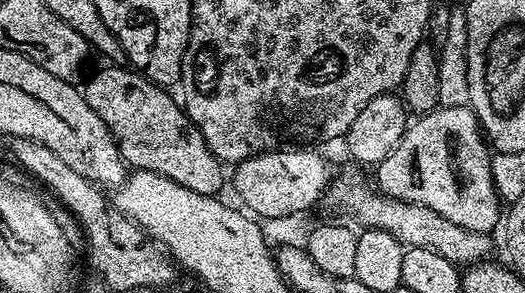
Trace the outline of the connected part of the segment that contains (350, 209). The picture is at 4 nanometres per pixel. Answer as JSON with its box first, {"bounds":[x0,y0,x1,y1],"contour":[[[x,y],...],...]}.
{"bounds":[325,174,492,264],"contour":[[[343,174],[340,178],[338,175],[327,187],[325,202],[328,202],[333,209],[348,214],[352,218],[350,221],[356,227],[385,232],[396,238],[405,248],[429,248],[445,256],[445,260],[456,264],[474,264],[492,257],[491,234],[461,228],[461,224],[453,224],[453,220],[445,220],[441,212],[433,212],[433,208],[425,208],[420,202],[402,202],[390,198],[387,194],[380,194],[372,183],[370,186],[359,174]]]}

